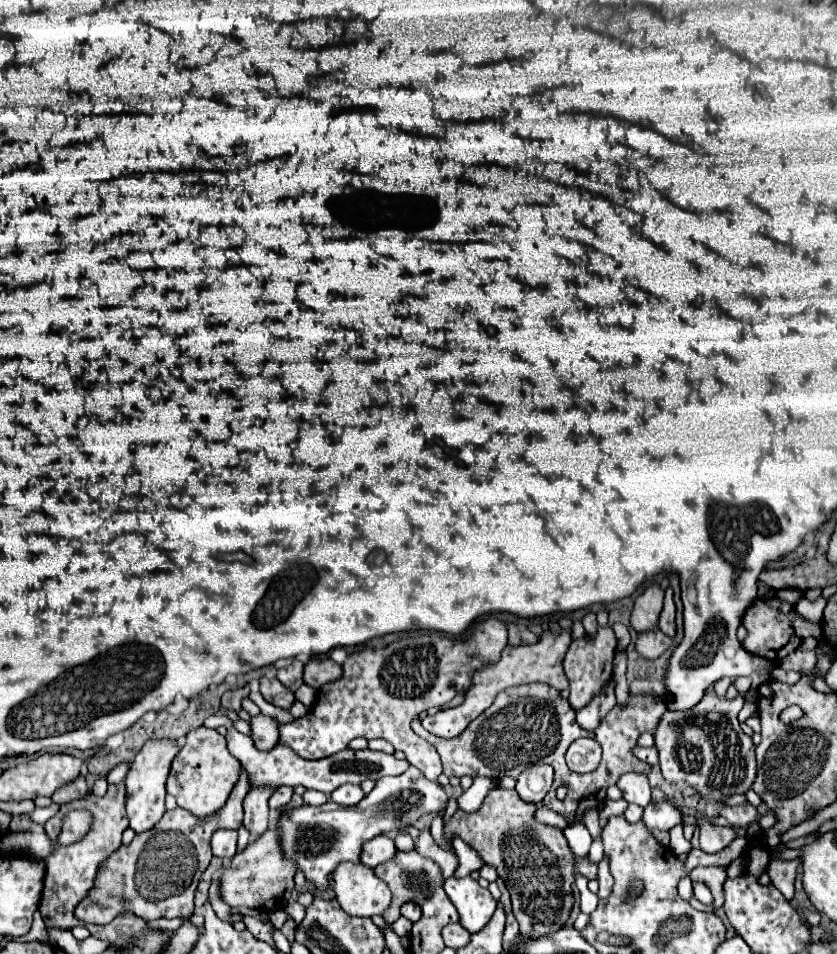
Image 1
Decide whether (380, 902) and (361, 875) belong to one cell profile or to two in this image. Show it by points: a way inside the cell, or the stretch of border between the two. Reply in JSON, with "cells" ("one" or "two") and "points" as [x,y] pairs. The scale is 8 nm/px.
{"cells":"one","points":[[370,890]]}

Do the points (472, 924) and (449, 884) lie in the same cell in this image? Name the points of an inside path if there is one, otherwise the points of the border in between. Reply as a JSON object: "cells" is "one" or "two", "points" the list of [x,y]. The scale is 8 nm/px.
{"cells":"one","points":[[449,890]]}

